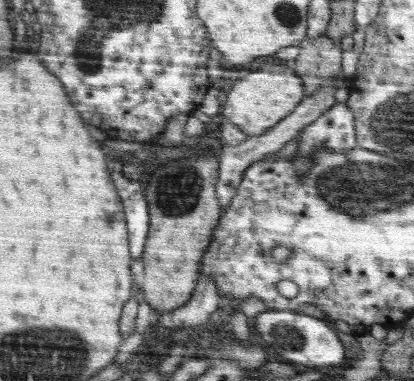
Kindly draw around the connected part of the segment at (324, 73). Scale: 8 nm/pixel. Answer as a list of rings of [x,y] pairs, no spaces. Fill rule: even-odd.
[[[326,33],[316,38],[306,38],[299,45],[300,53],[291,64],[292,69],[304,80],[305,97],[322,87],[322,83],[332,81],[342,70],[342,53],[340,42],[328,37]]]

